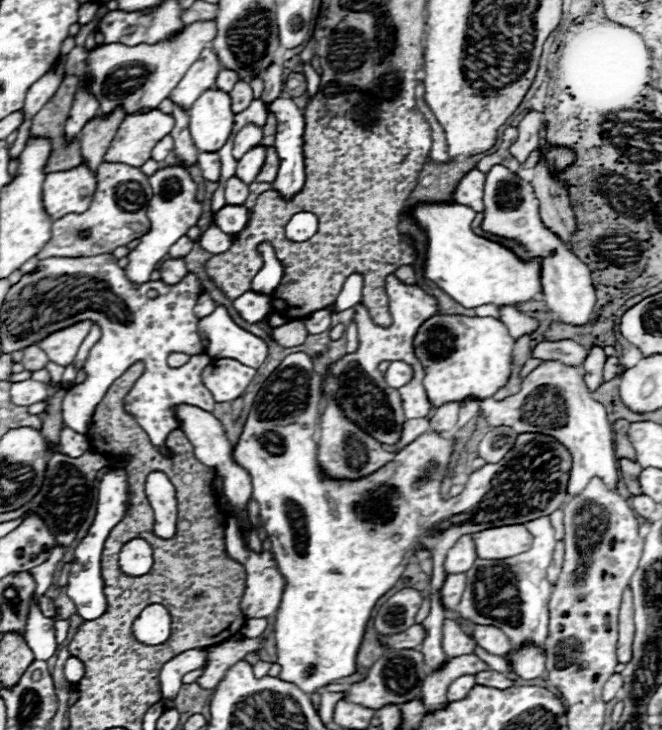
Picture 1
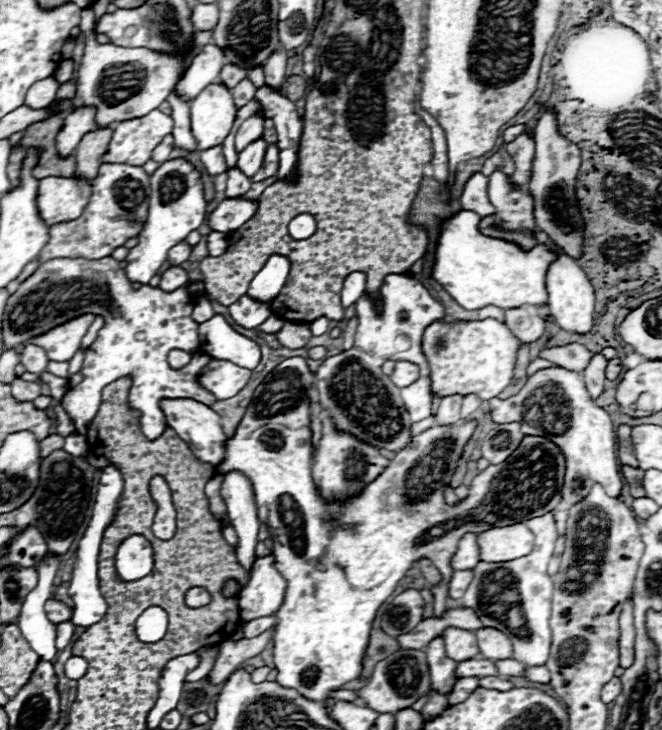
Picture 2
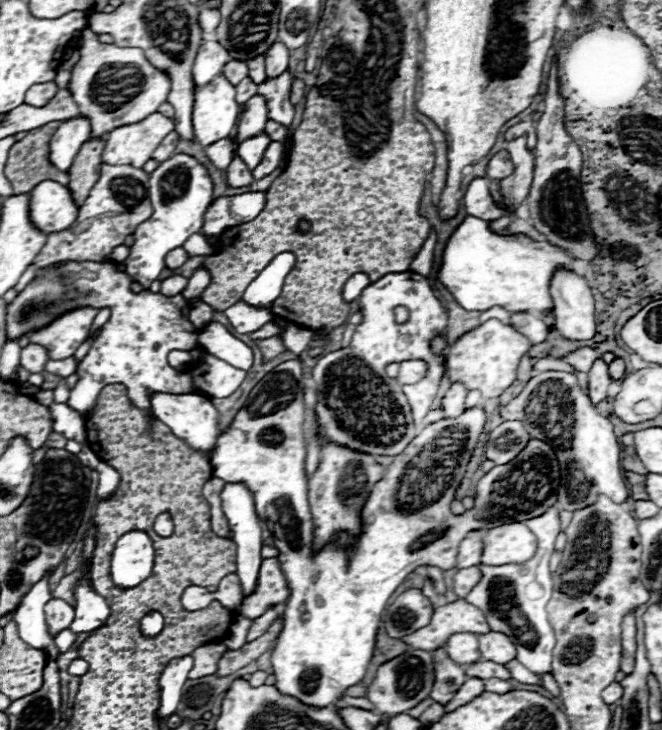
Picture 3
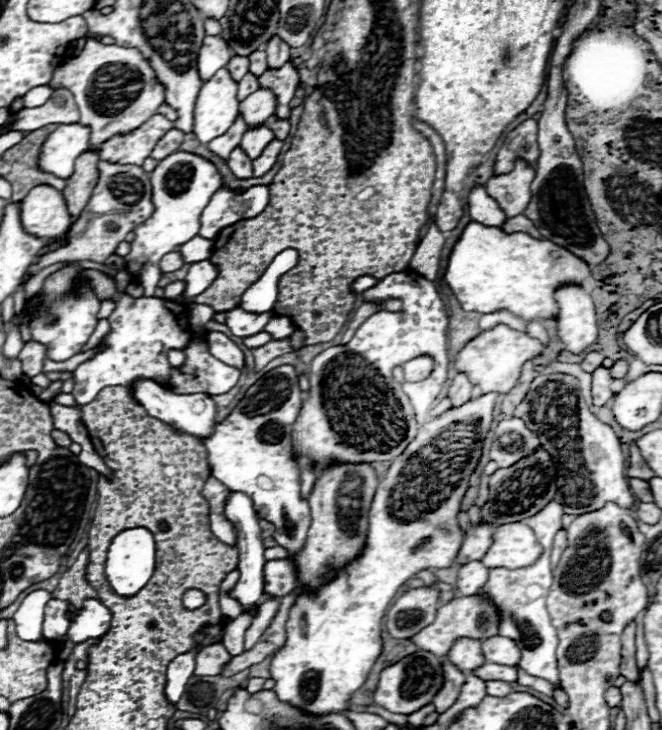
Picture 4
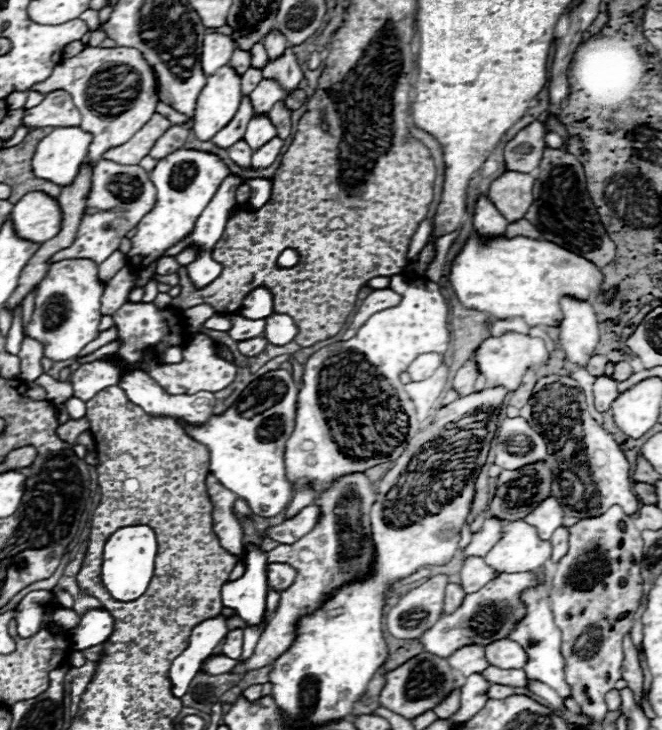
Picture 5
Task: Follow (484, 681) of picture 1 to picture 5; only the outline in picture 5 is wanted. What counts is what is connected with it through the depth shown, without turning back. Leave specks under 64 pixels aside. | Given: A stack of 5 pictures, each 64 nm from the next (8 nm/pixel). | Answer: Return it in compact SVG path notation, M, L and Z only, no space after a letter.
M490 684L490 688L488 688L488 696L494 700L504 700L512 694L514 694L514 688L506 688L502 684Z

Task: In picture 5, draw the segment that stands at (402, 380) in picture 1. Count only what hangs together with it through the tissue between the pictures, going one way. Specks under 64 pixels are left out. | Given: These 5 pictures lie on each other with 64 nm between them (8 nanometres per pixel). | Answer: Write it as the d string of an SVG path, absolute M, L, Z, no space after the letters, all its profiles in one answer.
M422 354L406 368L406 372L410 380L424 380L440 366L440 362L442 362L440 354Z

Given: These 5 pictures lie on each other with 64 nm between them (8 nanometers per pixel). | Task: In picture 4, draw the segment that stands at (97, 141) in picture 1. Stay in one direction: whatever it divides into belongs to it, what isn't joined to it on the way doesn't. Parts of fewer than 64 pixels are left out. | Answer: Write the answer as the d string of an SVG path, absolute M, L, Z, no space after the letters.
M86 150L78 160L76 160L76 174L70 176L64 188L64 196L72 214L72 222L76 222L78 214L84 210L90 192L98 180L98 162L100 162L100 150Z

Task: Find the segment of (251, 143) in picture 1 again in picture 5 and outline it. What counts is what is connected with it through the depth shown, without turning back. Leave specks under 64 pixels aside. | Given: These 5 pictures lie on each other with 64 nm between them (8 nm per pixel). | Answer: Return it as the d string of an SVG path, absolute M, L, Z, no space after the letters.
M262 80L258 84L258 88L250 94L250 102L254 108L254 114L268 114L272 110L272 106L282 98L284 90L272 82L272 80Z

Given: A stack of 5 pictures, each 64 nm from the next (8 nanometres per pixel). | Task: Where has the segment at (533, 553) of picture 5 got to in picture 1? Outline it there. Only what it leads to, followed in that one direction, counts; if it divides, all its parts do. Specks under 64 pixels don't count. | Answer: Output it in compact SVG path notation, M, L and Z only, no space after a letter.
M524 524L488 528L472 534L472 540L476 544L478 558L486 560L502 560L522 554L532 544L532 536Z

